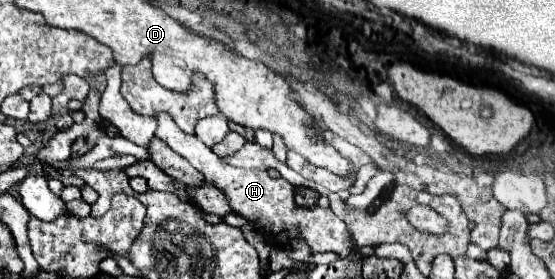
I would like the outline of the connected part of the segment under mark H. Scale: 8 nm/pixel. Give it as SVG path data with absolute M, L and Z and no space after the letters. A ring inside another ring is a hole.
M156 113L154 117L158 121L156 137L160 141L164 141L166 145L170 145L170 149L174 149L174 153L184 157L190 165L194 165L206 177L208 183L218 187L226 195L228 205L234 213L244 215L244 217L256 217L258 219L256 225L264 229L270 243L288 243L290 239L300 237L300 239L308 241L312 253L352 251L352 247L354 247L352 233L346 229L346 223L340 217L336 217L330 209L322 209L318 205L316 207L298 207L294 203L294 185L290 185L282 177L272 179L266 171L234 167L234 165L226 163L224 159L220 159L218 155L214 155L212 149L206 147L196 137L182 133L168 113Z

